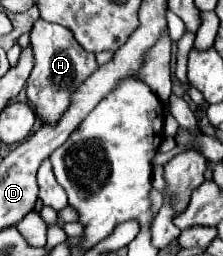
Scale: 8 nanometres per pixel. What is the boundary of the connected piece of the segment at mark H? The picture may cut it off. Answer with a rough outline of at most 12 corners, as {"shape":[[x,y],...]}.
{"shape":[[39,19],[27,99],[57,123],[99,67],[73,33]]}

